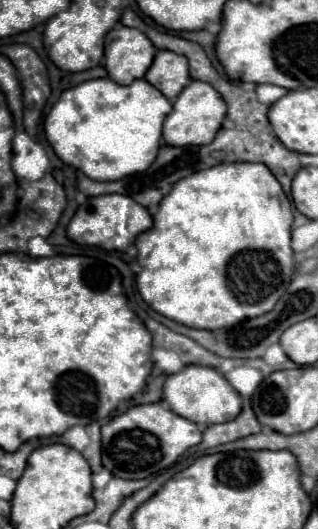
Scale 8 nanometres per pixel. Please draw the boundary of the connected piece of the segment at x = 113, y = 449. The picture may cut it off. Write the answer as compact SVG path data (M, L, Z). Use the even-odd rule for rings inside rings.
M158 403L136 405L102 427L102 465L116 477L144 479L160 469L170 467L186 449L198 445L200 441L202 429L196 423Z

